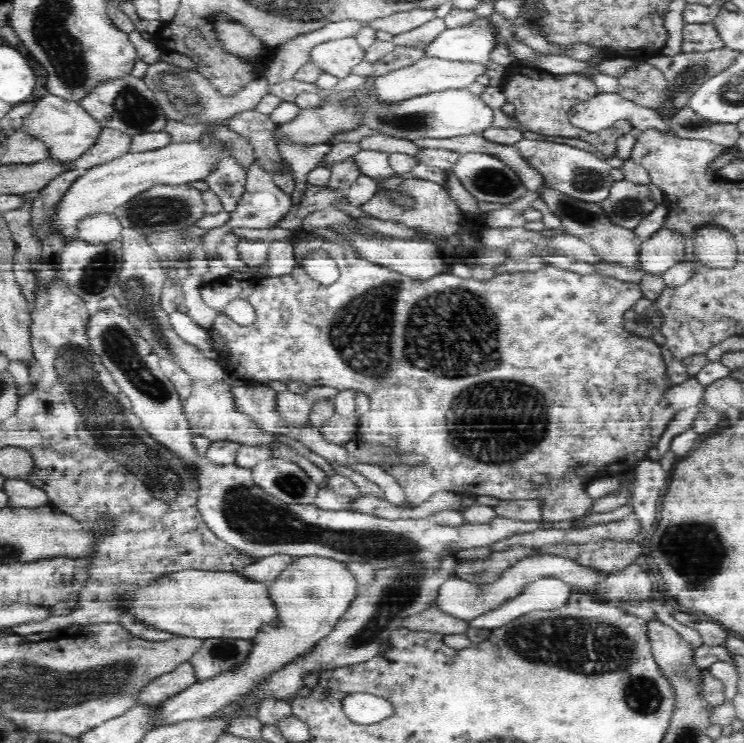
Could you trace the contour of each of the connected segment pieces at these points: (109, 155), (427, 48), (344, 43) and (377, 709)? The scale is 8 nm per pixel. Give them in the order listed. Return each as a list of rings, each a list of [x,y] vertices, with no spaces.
[[[105,128],[105,132],[101,135],[97,146],[77,159],[75,169],[87,171],[110,162],[114,158],[120,158],[120,156],[131,152],[134,144],[134,136],[123,132],[123,130]]]
[[[473,20],[471,24],[460,28],[445,28],[438,36],[425,42],[423,46],[423,56],[426,58],[440,58],[442,60],[452,60],[454,62],[471,62],[483,66],[485,73],[490,78],[490,87],[499,87],[506,67],[490,59],[490,51],[494,46],[494,25],[487,20]]]
[[[347,36],[340,40],[318,44],[312,50],[309,60],[318,64],[326,72],[344,79],[351,74],[351,68],[364,62],[365,58],[366,50],[360,46],[360,42],[354,36]]]
[[[352,694],[342,706],[349,720],[356,724],[372,724],[391,713],[388,702],[371,694]]]

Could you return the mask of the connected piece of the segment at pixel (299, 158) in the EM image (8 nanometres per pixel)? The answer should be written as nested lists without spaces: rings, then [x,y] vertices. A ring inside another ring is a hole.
[[[283,145],[278,148],[295,171],[294,190],[292,190],[290,195],[293,209],[302,209],[303,203],[306,200],[307,174],[319,166],[319,162],[330,152],[331,146],[325,145],[298,149],[298,147],[292,147],[292,145]]]

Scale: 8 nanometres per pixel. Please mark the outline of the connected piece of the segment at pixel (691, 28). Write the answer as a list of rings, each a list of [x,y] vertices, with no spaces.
[[[686,24],[684,26],[681,52],[696,54],[708,52],[724,46],[717,30],[710,24]]]

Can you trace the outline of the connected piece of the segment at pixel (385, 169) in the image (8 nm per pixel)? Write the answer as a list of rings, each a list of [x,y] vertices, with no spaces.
[[[360,150],[352,157],[352,165],[358,169],[361,176],[366,176],[379,184],[390,180],[414,178],[410,172],[398,173],[389,164],[388,154],[384,152]]]

